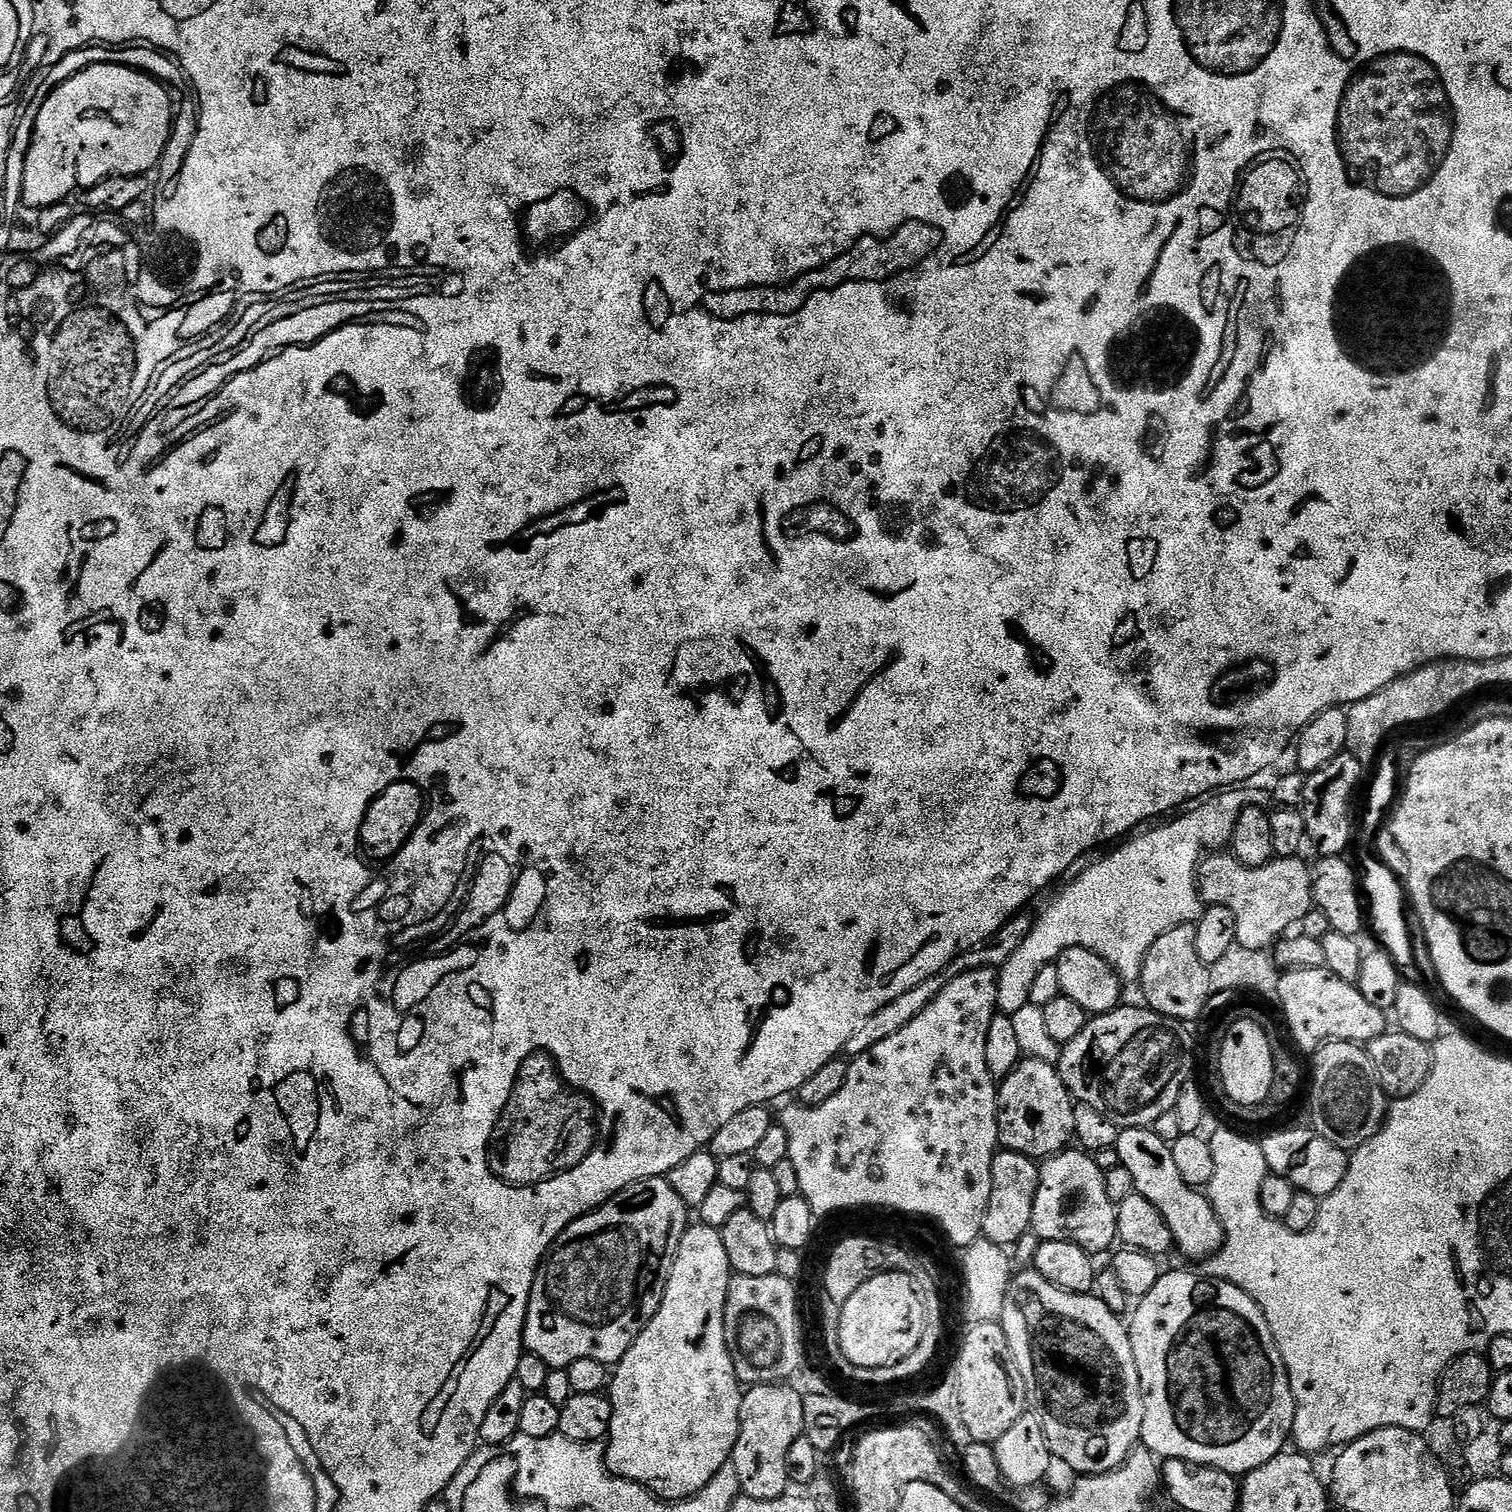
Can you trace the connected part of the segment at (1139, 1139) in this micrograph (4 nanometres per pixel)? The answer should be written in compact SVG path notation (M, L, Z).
M1148 1126L1124 1128L1116 1137L1115 1149L1120 1159L1119 1167L1130 1174L1133 1189L1150 1201L1162 1218L1166 1218L1175 1251L1201 1262L1215 1256L1224 1244L1224 1227L1220 1225L1207 1195L1182 1182L1182 1174L1178 1174L1169 1141L1158 1138L1158 1134Z

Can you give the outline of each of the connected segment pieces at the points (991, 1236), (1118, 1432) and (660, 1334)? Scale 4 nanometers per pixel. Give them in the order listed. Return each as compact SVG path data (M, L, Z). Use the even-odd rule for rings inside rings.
M1007 1150L997 1151L992 1160L992 1185L990 1200L982 1218L980 1231L983 1239L1001 1246L1016 1244L1024 1235L1029 1235L1034 1214L1034 1194L1038 1194L1040 1169L1037 1161L1030 1156Z
M1035 1270L1027 1271L1020 1272L1017 1276L1015 1273L1009 1279L1006 1298L1002 1302L1002 1310L998 1321L1006 1334L1006 1342L1012 1355L1011 1367L1014 1369L1019 1383L1020 1380L1024 1383L1024 1392L1028 1395L1029 1402L1033 1404L1029 1405L1034 1409L1036 1417L1042 1422L1042 1430L1046 1434L1048 1449L1052 1451L1053 1457L1059 1463L1061 1460L1066 1467L1073 1468L1076 1474L1108 1472L1123 1463L1133 1444L1139 1441L1140 1431L1142 1430L1144 1403L1140 1393L1138 1366L1134 1362L1134 1350L1130 1346L1130 1338L1128 1337L1127 1323L1117 1313L1112 1312L1110 1306L1105 1306L1102 1302L1098 1302L1098 1298L1082 1292L1067 1292L1050 1282L1046 1282L1046 1278L1042 1278L1042 1274L1038 1274Z
M699 1222L685 1227L684 1231L679 1233L678 1239L674 1244L674 1255L671 1257L670 1267L666 1272L666 1279L663 1281L664 1294L660 1297L659 1310L645 1324L636 1341L630 1346L630 1350L626 1350L626 1354L622 1357L620 1363L615 1365L614 1371L610 1376L612 1417L610 1418L606 1447L604 1449L604 1465L608 1467L608 1471L613 1476L620 1476L624 1480L640 1484L648 1489L652 1495L659 1496L662 1500L684 1500L688 1496L698 1494L712 1481L714 1474L718 1474L718 1470L732 1459L732 1451L736 1445L738 1430L740 1429L740 1401L742 1399L742 1385L736 1379L736 1371L724 1341L726 1290L728 1289L728 1283L732 1281L733 1275L730 1258L726 1258L726 1246L722 1246L722 1238L719 1231L711 1228L708 1224Z

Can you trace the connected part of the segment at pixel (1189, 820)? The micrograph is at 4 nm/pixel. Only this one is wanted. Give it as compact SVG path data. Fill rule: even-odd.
M1256 786L1217 791L1184 810L1189 812L1181 811L1172 818L1177 820L1169 819L1164 822L1169 824L1161 828L1141 831L1136 834L1141 836L1125 839L1116 846L1121 848L1114 849L1105 860L1090 865L1077 880L1070 881L1060 897L1040 917L1035 917L1023 947L1091 948L1115 970L1121 981L1139 981L1142 962L1156 939L1174 926L1199 920L1204 913L1206 905L1200 899L1198 887L1201 859L1206 850L1231 845L1232 831L1242 810L1265 803L1263 794L1252 787Z

